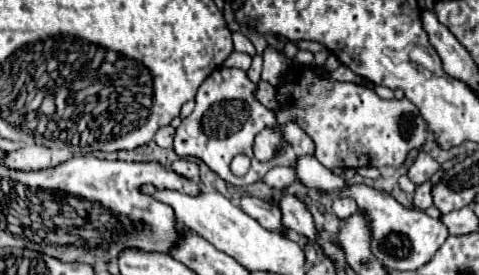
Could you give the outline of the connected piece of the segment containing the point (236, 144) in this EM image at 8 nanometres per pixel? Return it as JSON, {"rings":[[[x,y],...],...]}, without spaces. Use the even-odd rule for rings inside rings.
{"rings":[[[217,68],[197,90],[195,94],[195,108],[193,112],[183,118],[181,126],[177,128],[175,134],[175,152],[185,158],[185,156],[195,156],[199,160],[203,160],[219,178],[223,178],[225,182],[233,184],[233,186],[247,186],[247,184],[255,184],[257,180],[263,180],[265,172],[273,166],[289,166],[295,162],[295,158],[305,156],[305,154],[313,154],[315,152],[315,144],[313,140],[309,140],[309,136],[295,124],[295,122],[287,122],[281,126],[283,138],[287,142],[285,148],[281,148],[275,158],[267,160],[267,162],[259,162],[253,156],[253,140],[255,136],[265,130],[277,128],[277,120],[275,114],[265,108],[261,102],[255,100],[253,96],[255,84],[247,78],[247,74],[243,70],[237,68]],[[237,154],[247,154],[251,158],[251,170],[237,178],[231,170],[229,164]]]}

